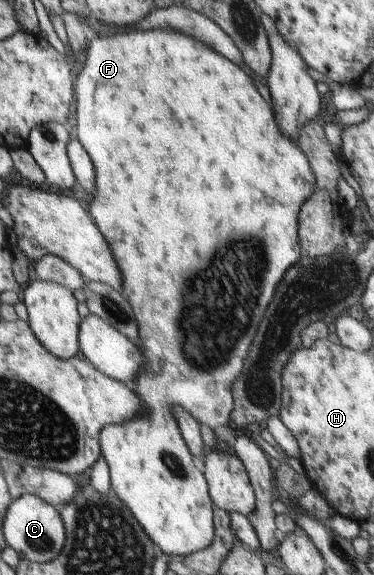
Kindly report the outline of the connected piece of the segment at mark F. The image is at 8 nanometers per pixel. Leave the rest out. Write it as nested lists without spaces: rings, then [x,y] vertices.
[[[134,28],[129,30],[131,32],[129,36],[117,32],[111,37],[91,36],[84,67],[77,79],[77,137],[89,150],[97,166],[97,194],[89,202],[89,208],[97,216],[101,232],[109,236],[109,246],[117,256],[121,272],[127,274],[125,294],[135,310],[141,332],[141,350],[147,358],[147,368],[130,384],[137,396],[147,402],[147,408],[131,420],[105,427],[101,431],[98,446],[109,463],[113,491],[125,501],[125,504],[129,504],[133,514],[153,539],[158,552],[163,552],[171,559],[182,559],[207,548],[215,540],[215,504],[206,476],[193,462],[194,454],[185,440],[173,408],[183,406],[215,434],[221,426],[233,427],[232,412],[236,410],[234,385],[246,367],[261,316],[265,314],[271,298],[275,296],[275,290],[283,274],[301,255],[296,231],[298,212],[301,203],[311,194],[314,178],[302,150],[296,142],[290,141],[281,132],[280,125],[276,121],[276,112],[265,89],[255,79],[251,80],[252,76],[243,72],[235,62],[223,58],[209,46],[179,32],[133,32]]]

